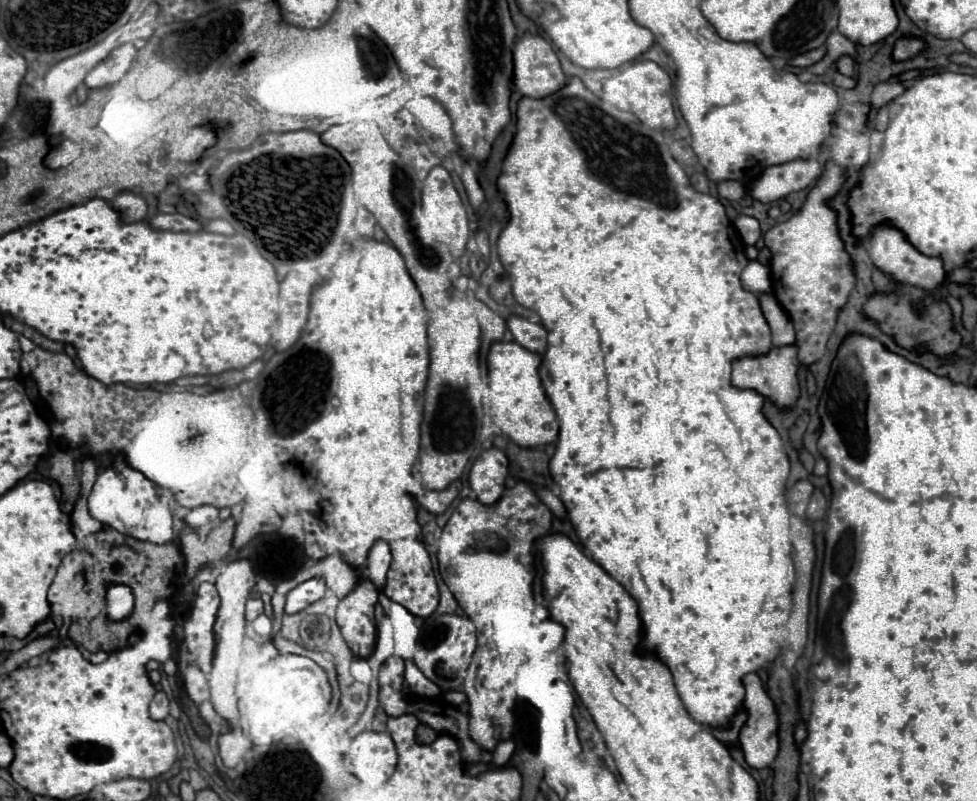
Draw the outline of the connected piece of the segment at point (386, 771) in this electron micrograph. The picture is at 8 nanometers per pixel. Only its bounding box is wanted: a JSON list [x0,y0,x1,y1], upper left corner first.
[346,733,398,783]

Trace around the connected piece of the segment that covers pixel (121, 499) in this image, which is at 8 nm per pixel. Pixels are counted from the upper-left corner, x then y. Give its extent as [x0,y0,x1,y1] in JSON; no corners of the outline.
[88,455,174,545]

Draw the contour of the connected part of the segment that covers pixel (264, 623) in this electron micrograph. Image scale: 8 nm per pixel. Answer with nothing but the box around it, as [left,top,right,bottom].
[254,615,272,637]

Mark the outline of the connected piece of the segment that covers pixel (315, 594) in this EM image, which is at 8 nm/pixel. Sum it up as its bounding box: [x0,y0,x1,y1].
[286,577,328,613]

